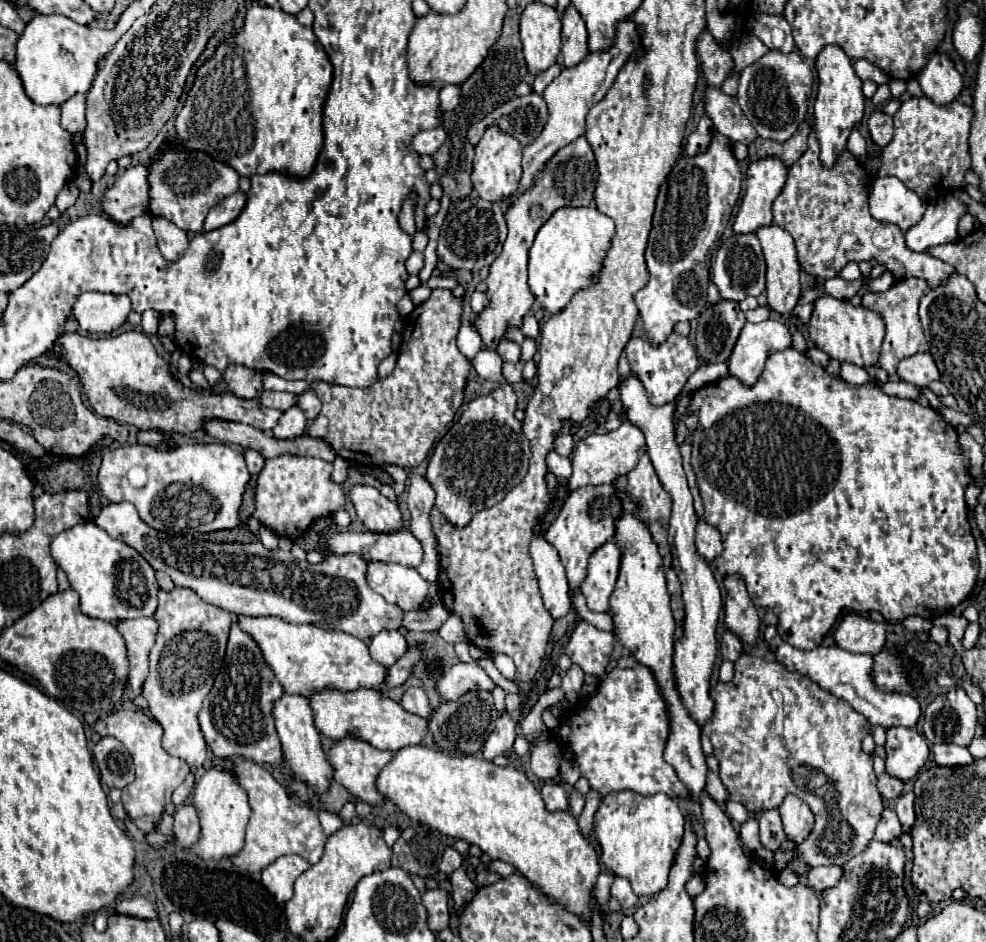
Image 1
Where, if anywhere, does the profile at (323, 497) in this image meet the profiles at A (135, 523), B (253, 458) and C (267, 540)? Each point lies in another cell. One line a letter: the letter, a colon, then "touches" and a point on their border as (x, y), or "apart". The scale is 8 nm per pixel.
A: touches (287, 537)
B: touches (262, 466)
C: touches (271, 530)

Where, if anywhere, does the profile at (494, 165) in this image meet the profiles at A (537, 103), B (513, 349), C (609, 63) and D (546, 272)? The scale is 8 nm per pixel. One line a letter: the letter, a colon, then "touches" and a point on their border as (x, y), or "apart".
A: touches (502, 129)
B: apart
C: touches (520, 176)
D: apart

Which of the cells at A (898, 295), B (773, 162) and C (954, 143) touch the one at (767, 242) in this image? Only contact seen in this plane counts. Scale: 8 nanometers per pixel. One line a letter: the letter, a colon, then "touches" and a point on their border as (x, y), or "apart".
A: apart
B: touches (763, 225)
C: apart

